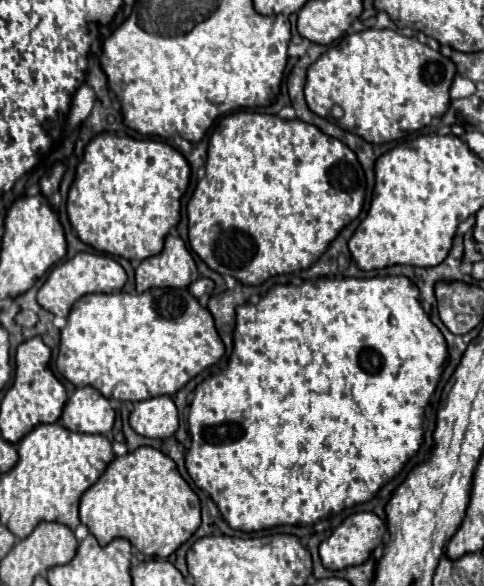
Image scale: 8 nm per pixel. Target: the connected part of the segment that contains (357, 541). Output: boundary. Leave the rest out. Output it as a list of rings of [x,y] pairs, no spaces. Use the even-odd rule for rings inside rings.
[[[373,512],[351,514],[333,534],[321,542],[319,554],[327,570],[343,570],[369,560],[371,552],[383,542],[385,522]]]

